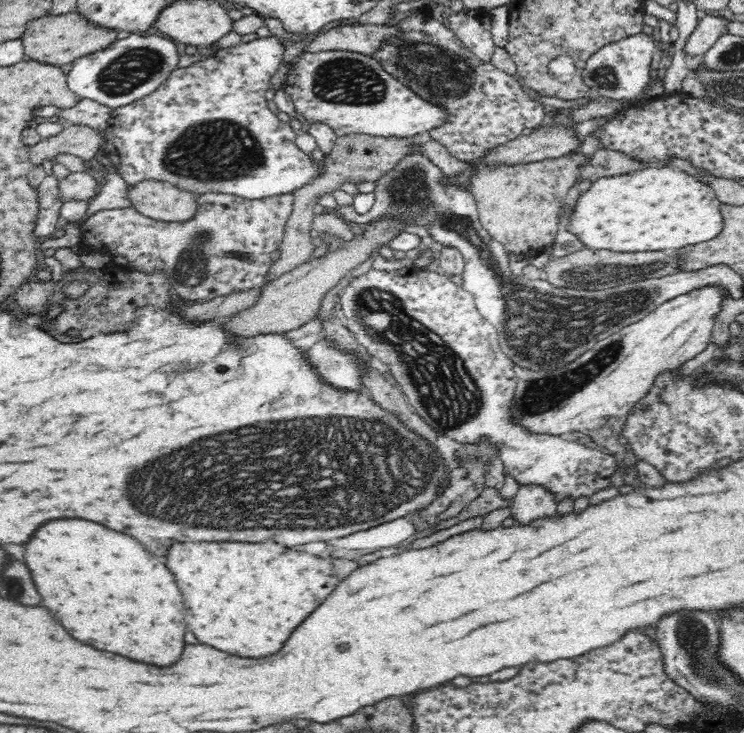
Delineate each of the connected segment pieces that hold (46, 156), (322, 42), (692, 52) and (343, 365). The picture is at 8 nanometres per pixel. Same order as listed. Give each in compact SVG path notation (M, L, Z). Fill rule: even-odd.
M67 123L62 132L45 139L41 138L36 144L28 147L30 162L33 167L42 167L46 160L55 162L56 156L60 154L74 154L90 162L95 154L102 150L102 142L104 136L97 130L89 126Z
M340 25L325 28L314 36L314 40L306 43L303 52L340 51L357 52L363 55L372 55L378 45L388 36L393 35L393 25Z
M706 15L699 20L683 48L685 56L702 56L725 32L726 21L720 17Z
M320 344L309 349L310 362L318 366L318 372L338 388L362 390L358 380L358 368L350 356L344 356L336 350L326 350Z

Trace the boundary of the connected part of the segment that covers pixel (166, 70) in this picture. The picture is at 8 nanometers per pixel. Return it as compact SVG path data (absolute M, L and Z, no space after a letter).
M123 34L106 48L77 58L67 74L68 88L81 99L118 108L149 95L177 68L176 46L158 35Z

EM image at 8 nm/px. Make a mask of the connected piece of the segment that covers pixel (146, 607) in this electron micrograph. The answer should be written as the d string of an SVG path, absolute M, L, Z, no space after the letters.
M56 518L38 528L24 544L24 564L30 570L34 586L38 590L40 604L46 606L52 616L68 630L70 636L82 640L98 650L116 652L140 662L152 662L158 666L178 660L184 646L184 604L180 590L164 564L162 556L150 554L136 538L122 532L114 532L102 524L82 518Z

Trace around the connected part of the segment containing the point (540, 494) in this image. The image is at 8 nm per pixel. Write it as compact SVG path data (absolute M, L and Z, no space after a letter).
M538 483L521 484L511 500L511 512L522 524L556 514L556 493Z

